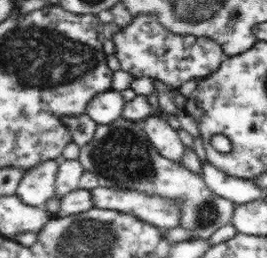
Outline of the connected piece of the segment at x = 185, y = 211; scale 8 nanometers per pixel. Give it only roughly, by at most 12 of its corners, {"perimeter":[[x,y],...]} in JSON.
{"perimeter":[[142,122],[98,125],[79,146],[102,187],[179,203],[192,240],[231,223],[235,203],[160,155]]}

